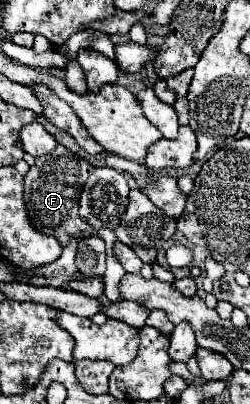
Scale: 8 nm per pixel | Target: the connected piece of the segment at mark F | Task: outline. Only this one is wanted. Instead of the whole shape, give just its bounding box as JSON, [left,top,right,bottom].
[25,145,125,303]

